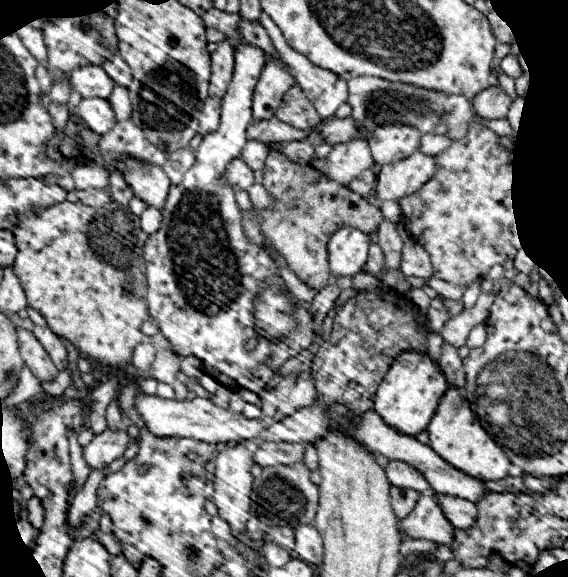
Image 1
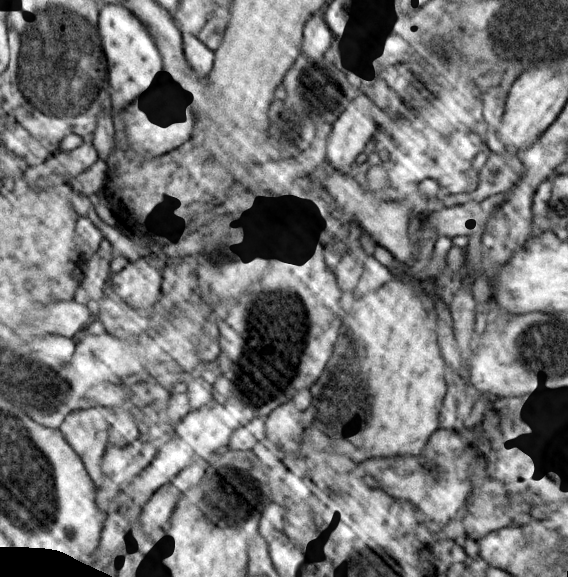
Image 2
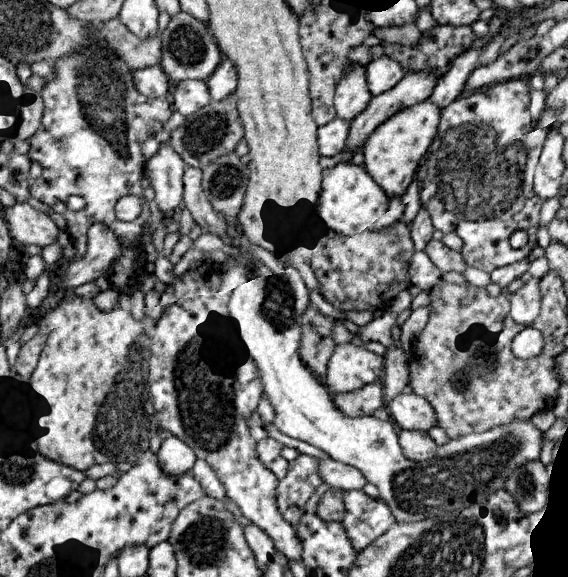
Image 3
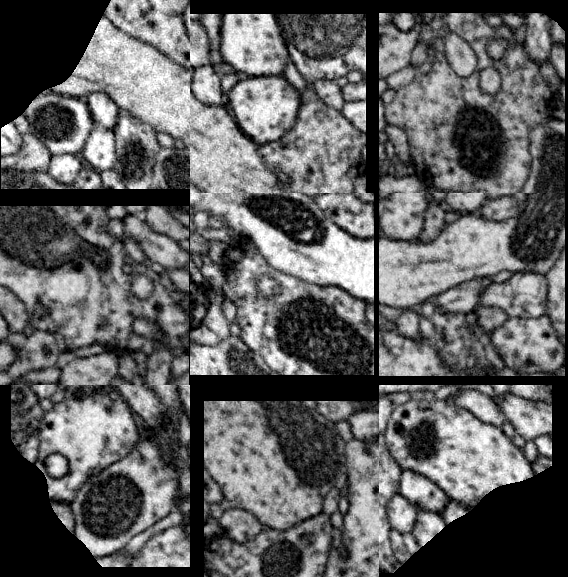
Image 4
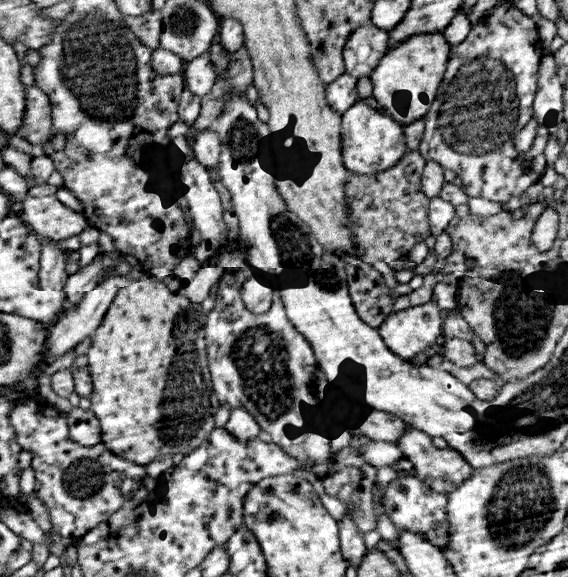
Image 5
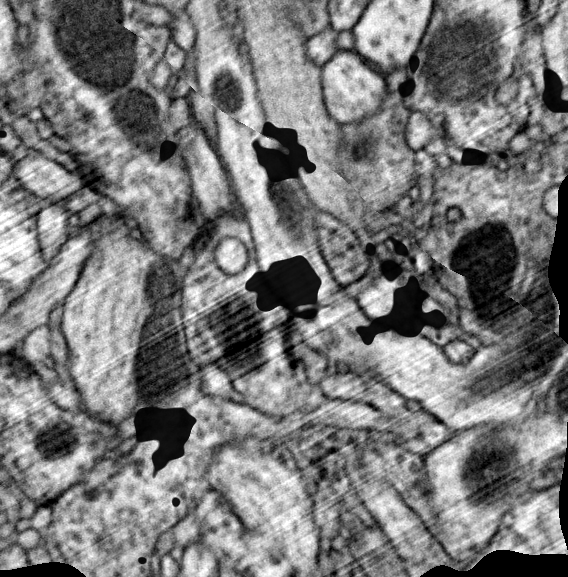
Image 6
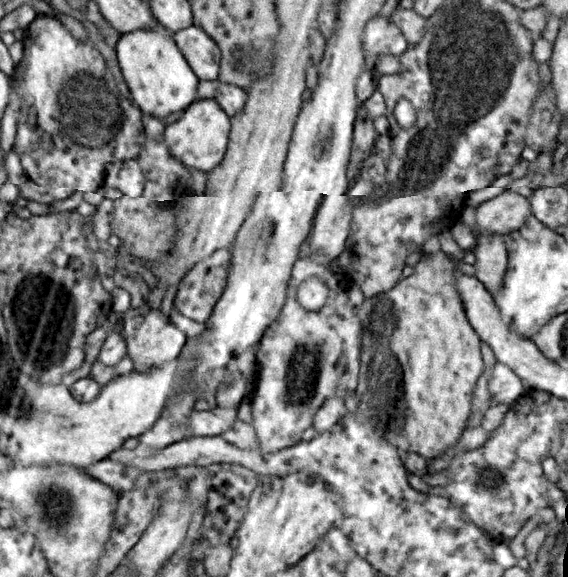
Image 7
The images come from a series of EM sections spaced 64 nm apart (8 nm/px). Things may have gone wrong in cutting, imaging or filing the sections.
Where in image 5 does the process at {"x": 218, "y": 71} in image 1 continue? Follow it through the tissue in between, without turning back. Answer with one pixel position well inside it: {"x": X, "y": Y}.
{"x": 377, "y": 573}

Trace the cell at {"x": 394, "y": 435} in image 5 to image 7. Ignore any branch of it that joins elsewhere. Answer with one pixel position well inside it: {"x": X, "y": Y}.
{"x": 215, "y": 422}

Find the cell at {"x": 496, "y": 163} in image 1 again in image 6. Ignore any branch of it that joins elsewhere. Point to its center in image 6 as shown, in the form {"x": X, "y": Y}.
{"x": 480, "y": 261}

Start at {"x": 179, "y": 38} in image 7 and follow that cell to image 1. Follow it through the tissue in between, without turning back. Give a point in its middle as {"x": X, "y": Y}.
{"x": 427, "y": 520}

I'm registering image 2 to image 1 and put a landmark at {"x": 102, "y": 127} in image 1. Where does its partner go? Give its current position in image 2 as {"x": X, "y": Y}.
{"x": 297, "y": 504}

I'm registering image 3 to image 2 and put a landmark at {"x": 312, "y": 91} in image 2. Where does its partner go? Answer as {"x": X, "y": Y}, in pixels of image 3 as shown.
{"x": 213, "y": 140}

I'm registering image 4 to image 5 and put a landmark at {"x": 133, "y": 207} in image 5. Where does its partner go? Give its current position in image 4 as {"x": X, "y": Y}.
{"x": 139, "y": 313}

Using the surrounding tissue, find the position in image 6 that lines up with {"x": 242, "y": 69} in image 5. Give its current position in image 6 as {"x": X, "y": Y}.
{"x": 226, "y": 21}

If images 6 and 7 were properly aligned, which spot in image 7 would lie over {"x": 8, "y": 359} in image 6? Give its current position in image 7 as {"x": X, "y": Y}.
{"x": 536, "y": 397}

